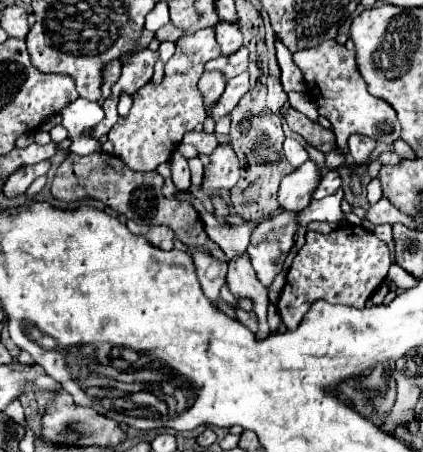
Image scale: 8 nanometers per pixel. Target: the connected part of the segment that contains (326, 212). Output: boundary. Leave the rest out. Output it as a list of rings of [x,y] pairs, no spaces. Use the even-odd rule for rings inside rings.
[[[338,189],[334,195],[328,195],[320,201],[310,201],[310,205],[306,209],[302,209],[296,217],[298,227],[306,227],[312,221],[344,221],[351,225],[361,226],[362,219],[354,213],[342,213],[340,203],[342,203],[342,191]]]

